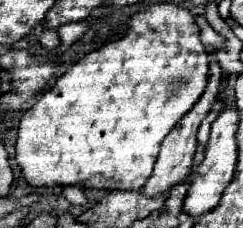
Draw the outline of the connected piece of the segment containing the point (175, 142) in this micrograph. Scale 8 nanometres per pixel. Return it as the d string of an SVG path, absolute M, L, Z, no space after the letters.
M209 54L209 60L211 60L211 74L209 74L209 80L207 80L207 88L201 94L201 98L197 100L197 104L179 120L179 124L163 140L161 152L159 152L155 168L153 168L153 174L149 176L145 186L141 188L143 194L147 194L147 196L157 196L157 194L161 194L165 190L171 190L175 184L183 182L183 178L189 174L189 168L191 168L191 162L193 162L193 154L197 150L197 130L199 130L199 124L209 114L213 104L217 102L219 90L221 90L221 82L223 82L223 72L221 72L219 62L215 60L215 54Z

